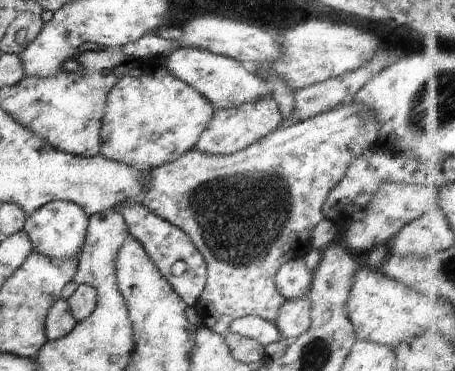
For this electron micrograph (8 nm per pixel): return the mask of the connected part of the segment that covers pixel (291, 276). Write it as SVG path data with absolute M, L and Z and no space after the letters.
M303 257L285 262L275 276L275 287L286 300L307 297L312 284L312 271L305 265Z

